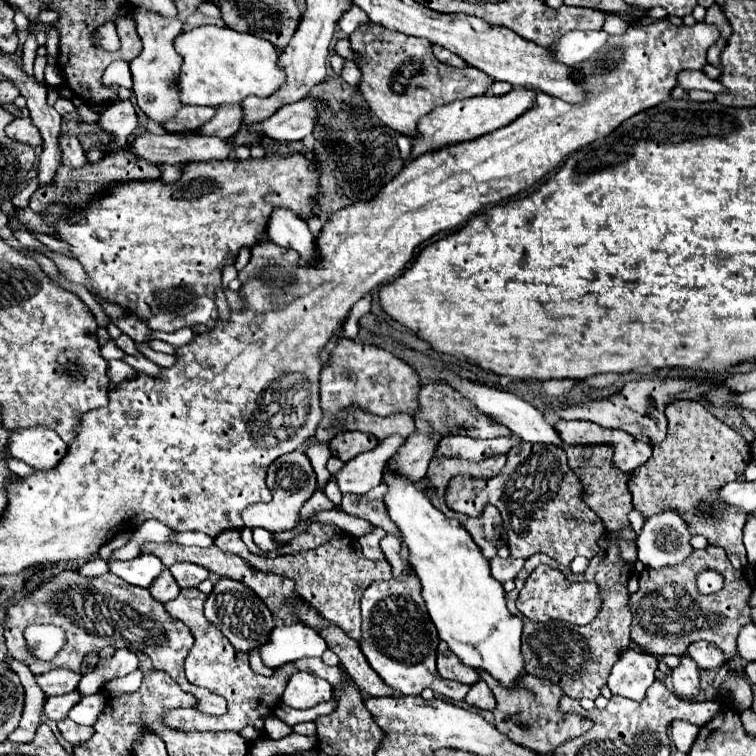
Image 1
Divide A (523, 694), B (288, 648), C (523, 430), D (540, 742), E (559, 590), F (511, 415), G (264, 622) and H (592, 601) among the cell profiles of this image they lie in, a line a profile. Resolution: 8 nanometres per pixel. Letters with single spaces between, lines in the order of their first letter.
A D
B
C F
E H
G

